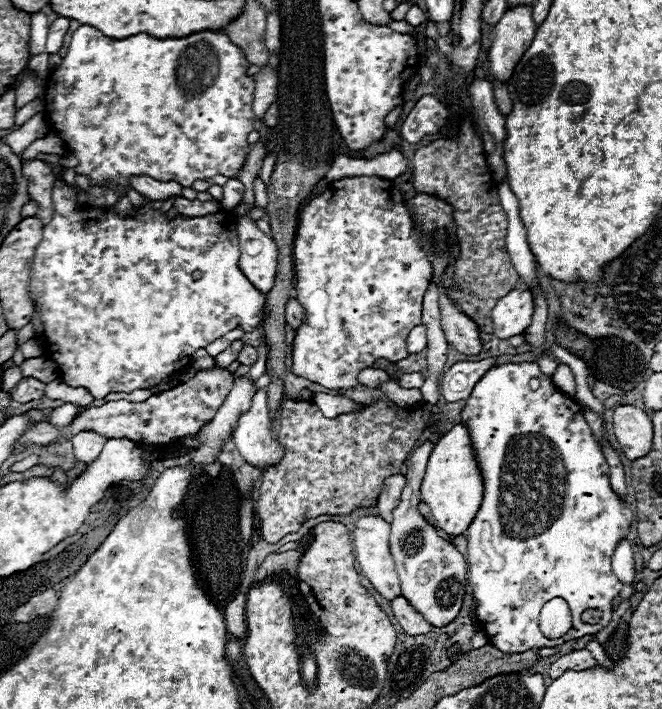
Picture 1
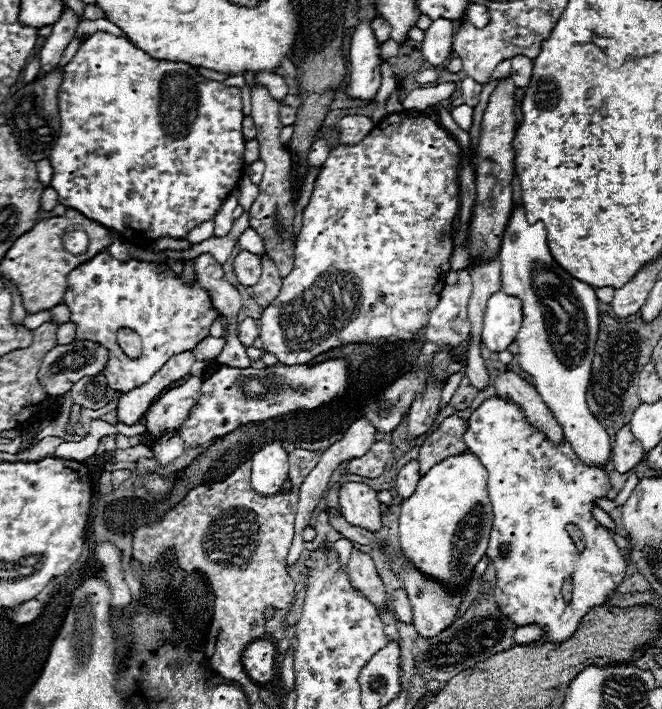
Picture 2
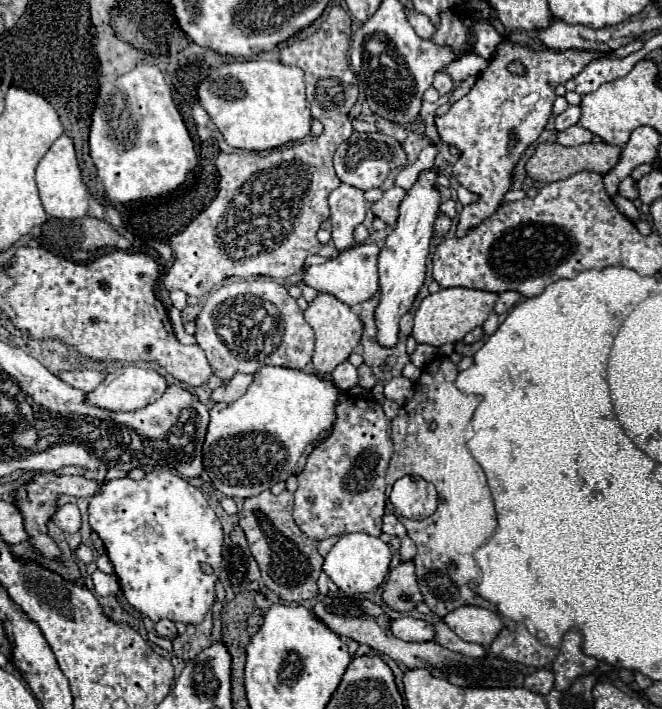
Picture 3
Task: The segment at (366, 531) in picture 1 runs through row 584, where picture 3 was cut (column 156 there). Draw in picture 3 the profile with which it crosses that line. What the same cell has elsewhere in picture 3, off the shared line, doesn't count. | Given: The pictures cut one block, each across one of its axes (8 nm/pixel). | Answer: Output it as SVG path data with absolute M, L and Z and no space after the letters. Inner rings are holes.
M122 366L88 392L86 402L112 412L130 412L156 402L166 388L166 380L158 372L140 366Z

